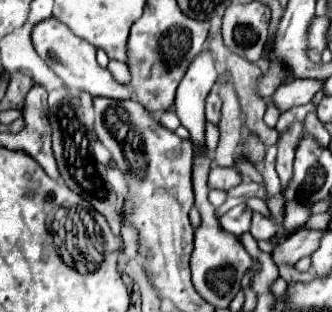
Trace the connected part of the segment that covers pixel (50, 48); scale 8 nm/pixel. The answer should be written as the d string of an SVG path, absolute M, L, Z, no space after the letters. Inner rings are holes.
M46 18L32 28L32 44L38 56L48 64L48 68L70 88L70 90L86 90L92 96L104 96L114 100L128 100L132 98L130 88L114 80L108 68L102 68L96 62L96 48L88 44L84 38L76 36L66 24L56 18Z

